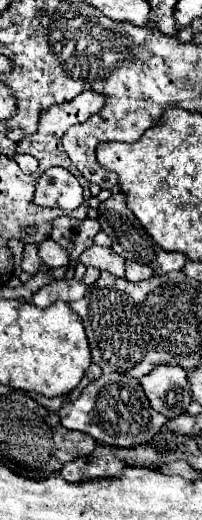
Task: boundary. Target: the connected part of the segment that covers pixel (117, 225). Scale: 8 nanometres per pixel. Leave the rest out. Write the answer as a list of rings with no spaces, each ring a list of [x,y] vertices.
[[[114,194],[108,200],[100,202],[98,206],[98,222],[102,226],[102,230],[110,236],[112,240],[112,248],[126,260],[134,260],[140,264],[150,266],[156,274],[168,274],[172,270],[182,270],[186,264],[186,256],[180,252],[166,252],[162,250],[158,244],[152,242],[152,238],[148,236],[148,232],[142,228],[142,224],[136,220],[136,216],[126,208],[126,200],[124,194]]]

